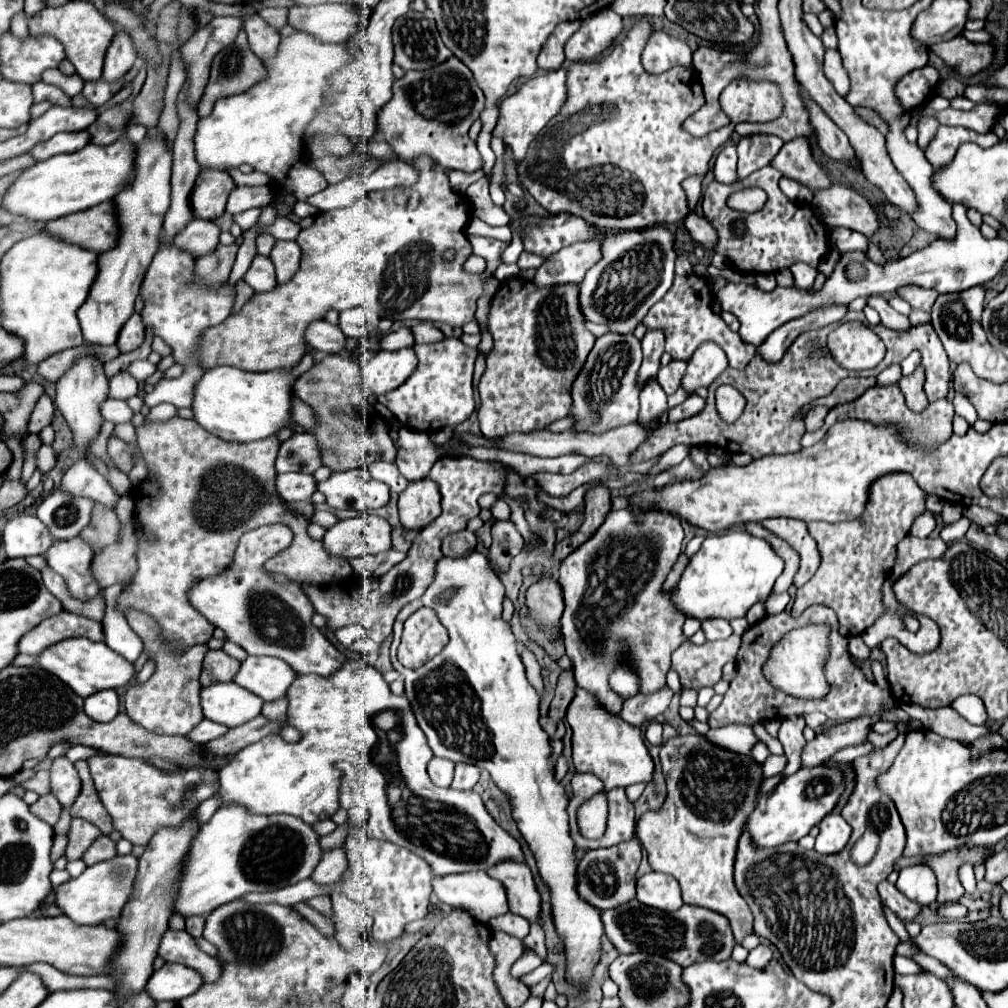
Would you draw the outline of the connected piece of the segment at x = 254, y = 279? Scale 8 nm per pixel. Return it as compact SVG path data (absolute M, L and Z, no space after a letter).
M256 255L250 269L244 275L244 281L258 293L258 291L272 291L276 287L276 273L274 263L270 257Z

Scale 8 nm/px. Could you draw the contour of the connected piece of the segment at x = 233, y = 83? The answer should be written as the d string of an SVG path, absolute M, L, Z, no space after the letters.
M240 29L236 41L232 45L228 45L226 49L222 49L214 61L212 61L212 67L210 67L210 79L208 79L208 85L204 89L204 95L198 103L198 115L200 117L206 117L210 115L214 103L220 99L220 97L230 97L230 95L238 95L238 93L244 93L248 91L252 85L256 85L260 79L266 77L266 69L262 65L262 61L252 53L252 49L248 47L248 39L246 39L246 31Z

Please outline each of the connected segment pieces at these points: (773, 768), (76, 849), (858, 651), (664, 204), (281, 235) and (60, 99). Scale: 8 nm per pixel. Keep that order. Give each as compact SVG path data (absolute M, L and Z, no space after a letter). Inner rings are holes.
M768 755L762 763L762 777L776 777L784 771L788 759L784 755Z
M72 819L70 823L70 843L68 843L68 849L66 849L66 857L68 861L72 859L80 859L82 853L88 849L88 845L92 845L98 837L100 837L100 829L84 819Z
M861 635L849 637L848 651L855 659L868 659L870 657L870 647L864 643Z
M638 21L626 39L616 45L598 63L572 63L568 67L568 99L562 111L532 141L526 159L518 165L520 185L548 211L572 213L598 229L646 229L658 223L680 223L690 213L682 181L692 175L704 177L712 153L722 147L732 127L722 127L706 137L692 137L682 129L686 117L704 105L698 73L686 67L672 67L666 73L652 75L642 67L642 51L652 33L650 23ZM586 115L594 119L588 121Z
M278 217L276 223L274 223L270 229L266 229L266 233L272 233L276 239L288 239L288 241L294 241L294 239L298 237L298 233L300 233L300 225L292 223L290 219Z
M38 81L38 83L32 85L32 95L34 95L34 103L40 103L40 101L46 101L48 99L54 105L70 107L70 99L60 89L56 89L54 85L46 85L42 81Z

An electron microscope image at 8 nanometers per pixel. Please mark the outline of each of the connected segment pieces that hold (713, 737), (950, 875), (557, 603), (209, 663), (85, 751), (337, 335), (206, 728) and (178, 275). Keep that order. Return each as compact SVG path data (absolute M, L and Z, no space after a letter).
M730 723L718 729L710 729L700 737L710 741L712 745L718 745L730 753L739 755L750 755L752 747L758 743L758 737L754 735L752 726L742 725L742 723Z
M974 845L968 849L952 849L934 857L926 857L922 863L926 863L926 867L930 867L938 879L937 902L944 905L958 901L964 893L958 878L958 869L964 864L984 864L987 857L990 857L990 847L982 845Z
M544 579L542 585L532 585L526 593L526 601L532 615L538 617L548 631L554 631L560 625L564 601L558 581Z
M208 651L202 665L202 687L218 683L218 681L232 681L240 669L240 661L226 655L224 651Z
M72 745L66 755L68 755L68 759L74 763L74 761L78 761L78 759L90 759L90 757L94 757L94 755L98 755L98 753L100 753L100 749L94 749L94 747Z
M318 319L318 321L312 321L308 327L306 327L306 335L304 335L306 343L312 347L312 349L318 349L318 351L324 351L324 353L338 353L344 349L344 333L338 329L338 325L332 325L324 319Z
M202 719L202 723L198 723L186 737L190 739L190 741L194 741L194 743L208 743L208 741L212 741L212 739L216 739L216 737L220 737L220 735L224 735L228 731L228 727L224 727L224 725L218 725L218 723L214 723L214 721L208 721L208 719Z
M162 245L158 249L158 253L154 255L140 295L144 297L144 309L142 309L142 321L144 325L154 329L154 335L162 337L174 351L172 355L176 357L176 363L186 365L184 373L176 379L164 379L158 381L156 387L152 389L152 393L146 393L144 403L148 407L160 405L160 403L172 403L174 407L190 407L192 395L194 395L194 381L198 381L198 377L202 377L204 369L196 357L198 351L198 343L202 333L208 327L214 327L218 323L222 323L228 315L230 309L234 305L234 287L230 287L228 283L224 283L218 289L210 289L204 285L194 285L192 283L192 275L194 275L194 257L180 251L180 249L172 249L172 245Z

